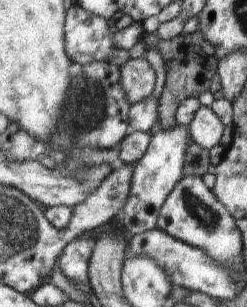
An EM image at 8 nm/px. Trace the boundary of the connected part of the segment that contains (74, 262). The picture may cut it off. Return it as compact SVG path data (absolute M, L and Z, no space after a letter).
M78 237L70 241L59 256L59 267L67 279L88 283L88 265L95 240Z

